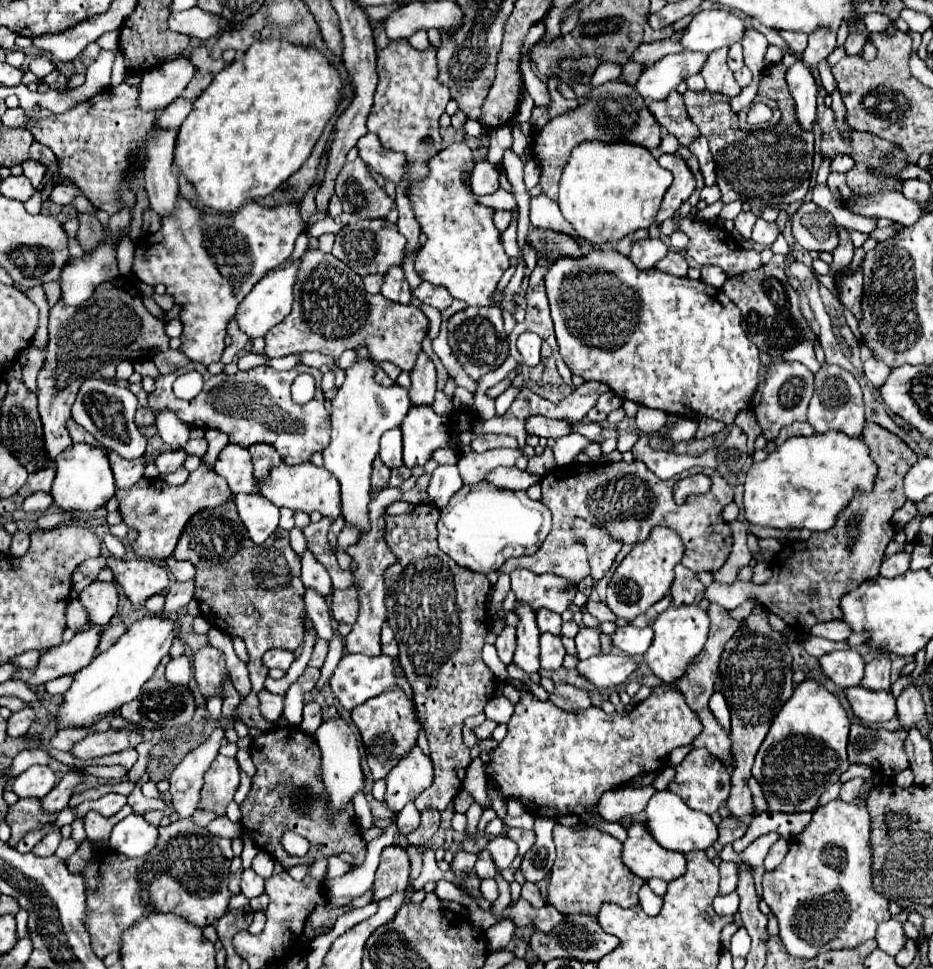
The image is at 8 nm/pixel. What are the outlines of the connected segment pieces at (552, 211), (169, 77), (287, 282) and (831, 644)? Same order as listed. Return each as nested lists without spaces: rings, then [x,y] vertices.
[[[545,193],[531,197],[531,223],[539,229],[549,229],[549,231],[565,233],[565,235],[573,237],[581,249],[593,247],[593,243],[589,243],[587,239],[577,235],[573,225],[569,225],[569,221],[565,221],[565,217],[561,215],[557,203],[553,199],[549,199]]]
[[[177,57],[149,69],[139,83],[137,105],[141,111],[165,109],[173,99],[177,99],[185,85],[193,79],[195,67],[189,59]]]
[[[299,261],[291,263],[289,267],[283,267],[283,269],[277,269],[277,271],[269,273],[269,275],[265,275],[265,277],[249,291],[249,295],[239,303],[235,321],[237,321],[239,329],[241,329],[249,339],[265,337],[271,327],[275,327],[279,321],[283,321],[283,319],[289,315],[289,311],[291,311],[291,301],[293,301],[293,283],[295,283],[297,265],[299,265]]]
[[[811,637],[811,639],[805,639],[799,643],[809,655],[813,657],[821,657],[833,649],[845,649],[845,643],[835,643],[835,641],[827,641],[827,639],[817,639],[817,637]]]

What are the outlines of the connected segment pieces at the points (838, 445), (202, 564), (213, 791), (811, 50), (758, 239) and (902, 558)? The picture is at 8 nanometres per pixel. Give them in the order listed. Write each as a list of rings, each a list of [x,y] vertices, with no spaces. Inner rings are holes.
[[[829,431],[813,437],[793,437],[767,455],[767,459],[753,463],[747,471],[743,493],[743,521],[747,525],[775,527],[775,529],[809,529],[827,531],[833,527],[837,513],[853,497],[855,487],[869,491],[873,487],[877,467],[869,457],[869,449],[863,439],[853,439],[837,431]]]
[[[233,501],[215,509],[197,511],[187,521],[173,551],[175,559],[191,561],[197,569],[195,599],[199,603],[201,615],[227,635],[239,635],[245,639],[249,653],[249,677],[255,693],[263,689],[269,673],[261,663],[265,651],[297,649],[303,643],[305,619],[305,587],[299,579],[299,555],[295,555],[289,545],[289,531],[281,527],[275,529],[275,533],[267,539],[267,555],[261,555],[261,551],[263,549],[249,539],[239,515],[235,513]]]
[[[217,755],[203,779],[205,783],[199,793],[197,809],[225,815],[225,809],[239,787],[239,765],[235,757]]]
[[[817,27],[817,31],[809,33],[809,45],[801,55],[805,65],[815,69],[815,65],[835,49],[835,45],[837,45],[835,37],[837,37],[837,33],[829,27]]]
[[[759,219],[759,221],[755,223],[753,235],[751,235],[751,239],[753,239],[755,243],[759,243],[759,245],[763,245],[763,247],[771,247],[777,237],[779,237],[779,229],[777,229],[775,223],[767,223],[767,221],[763,221],[763,219]]]
[[[901,551],[901,553],[889,557],[889,559],[885,559],[885,561],[881,563],[879,575],[881,575],[881,577],[895,577],[895,575],[901,575],[901,573],[905,573],[905,571],[909,569],[909,561],[911,561],[911,555],[905,553],[905,551]]]

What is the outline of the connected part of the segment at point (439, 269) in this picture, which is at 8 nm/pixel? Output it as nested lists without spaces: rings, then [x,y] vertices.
[[[453,143],[447,149],[443,149],[441,153],[437,153],[433,159],[429,159],[429,177],[425,177],[421,181],[409,181],[409,197],[413,203],[415,217],[427,235],[427,243],[421,247],[421,251],[415,259],[415,271],[419,273],[419,277],[423,281],[447,287],[455,299],[465,301],[467,305],[493,307],[495,305],[493,293],[495,293],[495,287],[497,287],[501,275],[509,269],[509,257],[503,251],[501,231],[493,223],[495,211],[481,205],[475,199],[475,195],[471,193],[471,189],[467,187],[467,183],[463,181],[465,171],[469,173],[473,165],[475,165],[473,151],[465,143]]]

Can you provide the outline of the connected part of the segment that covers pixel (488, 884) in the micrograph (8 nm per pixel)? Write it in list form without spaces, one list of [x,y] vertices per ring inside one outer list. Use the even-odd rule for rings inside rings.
[[[483,879],[481,881],[481,893],[483,893],[483,897],[487,899],[487,901],[495,901],[497,899],[497,895],[499,895],[499,889],[497,889],[497,883],[495,883],[495,879]]]

